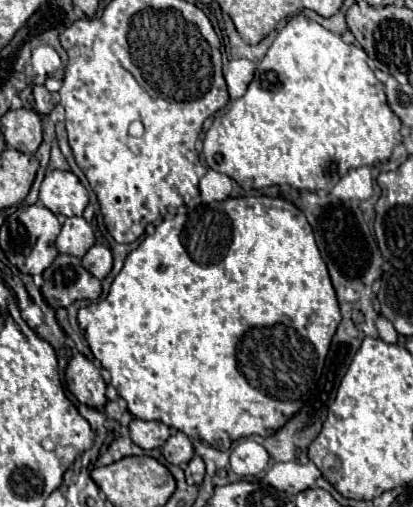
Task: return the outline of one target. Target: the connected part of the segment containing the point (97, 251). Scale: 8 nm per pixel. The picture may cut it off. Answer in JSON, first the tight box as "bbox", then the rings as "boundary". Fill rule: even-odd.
{"bbox":[82,245,112,279],"boundary":[[[94,245],[94,247],[82,257],[82,263],[84,263],[84,267],[86,267],[92,275],[96,275],[98,279],[104,279],[104,277],[110,273],[110,269],[112,269],[112,253],[110,253],[110,249],[104,247],[104,245]]]}

